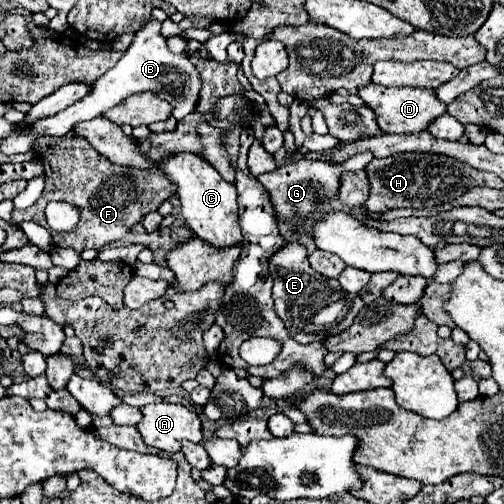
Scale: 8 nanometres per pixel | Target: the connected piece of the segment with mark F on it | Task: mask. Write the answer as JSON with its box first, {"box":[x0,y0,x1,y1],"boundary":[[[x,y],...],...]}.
{"box":[12,134,176,252],"boundary":[[[68,134],[68,136],[44,136],[40,144],[34,146],[42,156],[44,172],[46,172],[46,188],[36,204],[26,210],[12,210],[12,220],[20,225],[24,220],[34,220],[40,226],[46,226],[44,208],[50,200],[66,200],[66,202],[82,202],[80,206],[80,228],[76,232],[52,232],[54,246],[74,248],[82,252],[86,248],[102,248],[112,240],[124,238],[124,234],[140,222],[148,212],[158,210],[158,206],[168,200],[176,188],[166,180],[160,168],[152,168],[152,172],[140,172],[134,168],[122,168],[100,156],[88,140]]]}

